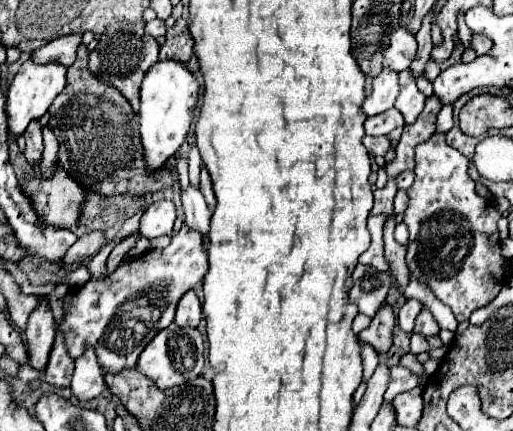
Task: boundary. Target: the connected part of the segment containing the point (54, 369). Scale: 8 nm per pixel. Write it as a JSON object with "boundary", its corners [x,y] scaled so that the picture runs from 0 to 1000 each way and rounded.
{"boundary":[[[107,773],[107,796],[88,852],[88,884],[107,898],[135,898],[138,870],[142,870],[142,833],[131,824],[123,777]]]}

